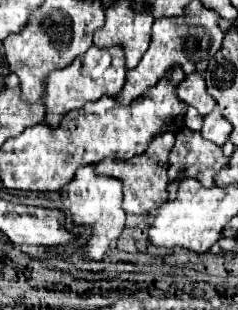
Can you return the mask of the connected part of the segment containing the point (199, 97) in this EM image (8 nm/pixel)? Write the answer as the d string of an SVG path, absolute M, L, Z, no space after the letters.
M193 71L185 77L185 81L179 85L179 99L183 99L187 105L193 105L199 115L207 115L215 107L215 99L209 95L205 79L199 71Z

